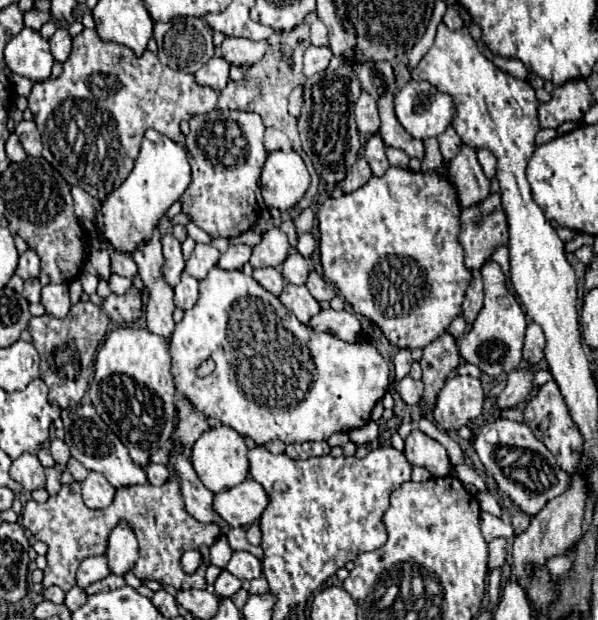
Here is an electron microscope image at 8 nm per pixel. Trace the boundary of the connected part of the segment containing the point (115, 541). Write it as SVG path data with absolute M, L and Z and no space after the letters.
M127 524L115 526L109 536L109 548L107 548L107 566L111 574L125 576L127 572L133 570L137 558L139 550L131 528L127 528Z

